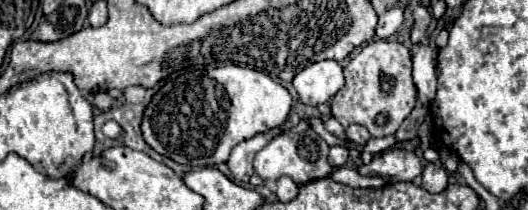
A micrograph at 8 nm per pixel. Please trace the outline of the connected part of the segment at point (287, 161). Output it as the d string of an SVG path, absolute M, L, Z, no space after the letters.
M314 130L304 134L282 134L256 154L254 172L262 180L278 180L280 176L290 176L296 184L308 184L332 174L332 166L328 164L328 150L328 144Z

